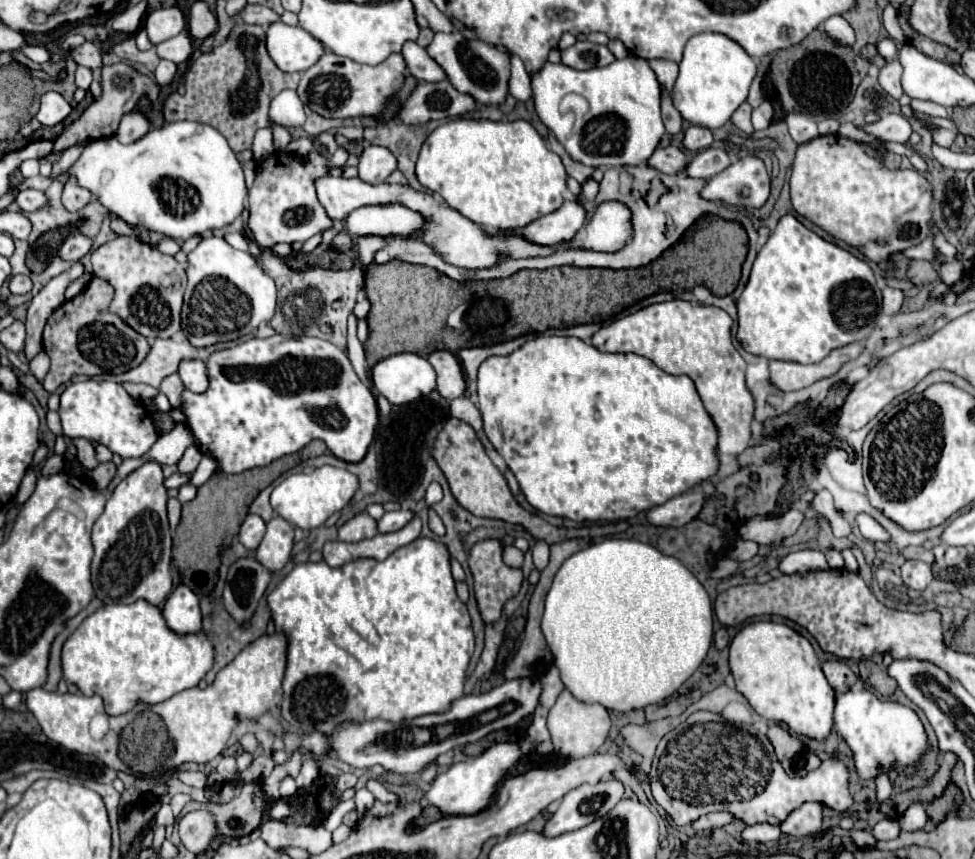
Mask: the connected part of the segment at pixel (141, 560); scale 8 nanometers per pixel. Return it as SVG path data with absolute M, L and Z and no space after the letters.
M155 461L143 463L139 469L129 473L109 495L103 515L93 525L93 547L95 555L91 561L93 591L103 605L113 603L135 603L145 599L151 605L161 605L171 593L171 531L167 523L167 489L163 487L163 471Z

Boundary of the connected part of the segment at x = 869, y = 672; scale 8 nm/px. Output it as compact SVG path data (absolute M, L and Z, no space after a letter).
M863 659L859 663L859 677L865 685L873 687L875 691L879 691L883 697L889 697L895 689L897 689L897 681L891 679L887 675L887 671L883 671L879 665L875 665L869 659Z

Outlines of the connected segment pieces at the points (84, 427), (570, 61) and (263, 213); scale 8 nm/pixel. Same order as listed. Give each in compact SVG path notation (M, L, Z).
M77 381L65 387L61 393L59 407L63 433L71 439L83 437L89 441L97 441L117 453L121 459L137 459L143 457L157 439L157 431L153 421L143 407L141 401L135 401L121 385L113 381Z
M577 41L573 47L561 51L561 63L573 69L605 67L613 61L615 55L605 45L595 45L591 41Z
M339 149L332 157L325 157L319 151L311 151L303 157L289 153L273 153L257 163L257 177L249 189L249 233L259 247L271 249L277 243L305 243L319 231L331 229L333 219L327 215L315 193L315 181L329 175L333 167L343 167L347 151Z

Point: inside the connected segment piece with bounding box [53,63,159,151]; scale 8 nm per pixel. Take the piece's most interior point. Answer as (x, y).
(123, 85)

